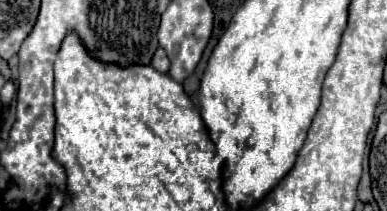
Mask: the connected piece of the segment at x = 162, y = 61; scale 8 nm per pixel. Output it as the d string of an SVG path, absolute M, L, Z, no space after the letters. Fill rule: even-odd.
M159 48L159 50L155 52L155 58L153 58L151 66L153 66L157 72L161 72L161 74L167 74L167 72L169 72L169 58L167 58L167 54L165 54L163 48Z

